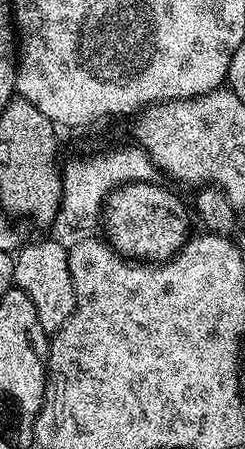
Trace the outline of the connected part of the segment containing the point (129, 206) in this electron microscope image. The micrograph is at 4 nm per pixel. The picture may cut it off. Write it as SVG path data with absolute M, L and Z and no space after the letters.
M149 181L146 183L124 183L108 194L108 198L104 200L102 208L102 228L103 234L106 236L106 242L119 253L125 255L127 259L133 261L147 261L153 265L157 263L165 263L167 259L177 255L185 243L190 238L190 230L188 231L188 215L190 219L190 211L184 208L179 197L174 195L168 188L159 187L159 182Z

